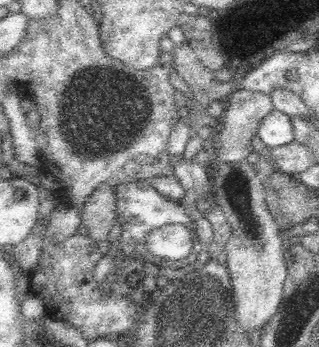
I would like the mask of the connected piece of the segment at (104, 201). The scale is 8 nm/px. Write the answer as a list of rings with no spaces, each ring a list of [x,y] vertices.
[[[99,184],[99,187],[88,198],[88,202],[82,204],[80,211],[81,224],[88,229],[89,241],[108,240],[107,235],[117,219],[115,185]]]

